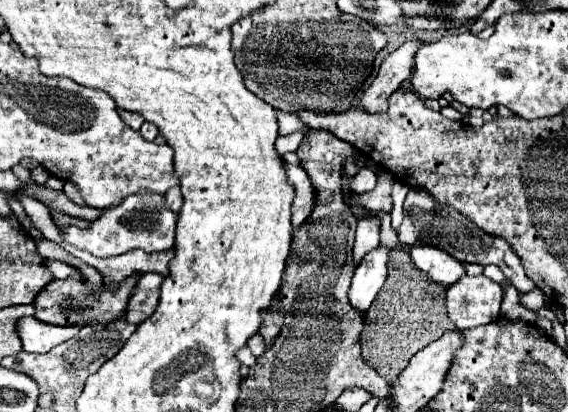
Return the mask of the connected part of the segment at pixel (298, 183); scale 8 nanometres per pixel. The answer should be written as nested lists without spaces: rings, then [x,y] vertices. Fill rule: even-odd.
[[[284,165],[288,179],[294,183],[296,187],[296,199],[294,199],[294,217],[292,217],[292,225],[294,229],[298,229],[312,213],[314,209],[314,201],[316,201],[316,189],[308,177],[308,173],[300,167],[300,165]]]

